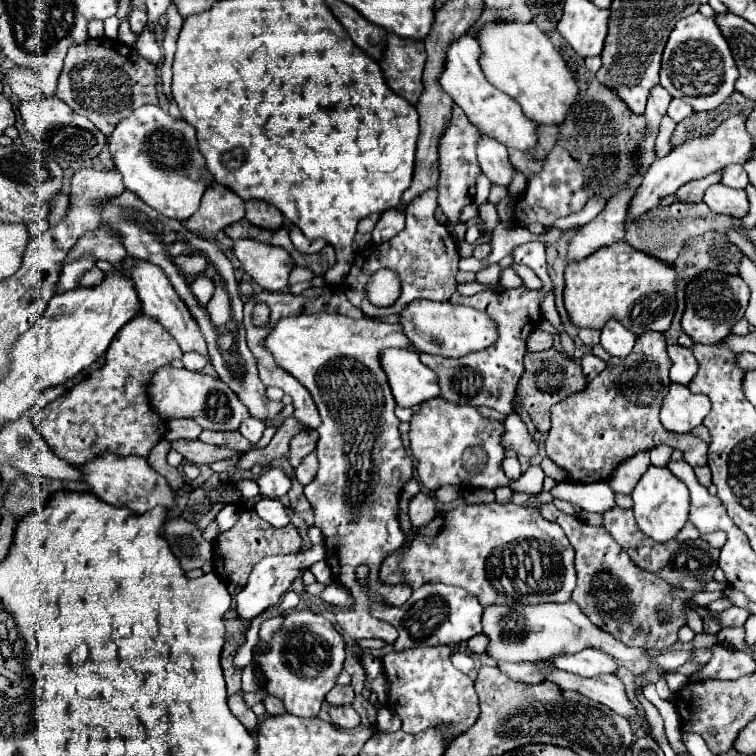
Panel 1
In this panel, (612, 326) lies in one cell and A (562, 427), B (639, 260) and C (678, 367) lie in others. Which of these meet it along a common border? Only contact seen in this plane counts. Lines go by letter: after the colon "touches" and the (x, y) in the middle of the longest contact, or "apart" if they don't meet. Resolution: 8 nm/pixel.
A: touches (629, 353)
B: touches (622, 325)
C: apart

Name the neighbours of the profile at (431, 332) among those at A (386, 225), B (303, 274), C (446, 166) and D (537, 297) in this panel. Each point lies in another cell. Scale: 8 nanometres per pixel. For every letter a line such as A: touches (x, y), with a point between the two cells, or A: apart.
A: apart
B: apart
C: apart
D: touches (471, 351)

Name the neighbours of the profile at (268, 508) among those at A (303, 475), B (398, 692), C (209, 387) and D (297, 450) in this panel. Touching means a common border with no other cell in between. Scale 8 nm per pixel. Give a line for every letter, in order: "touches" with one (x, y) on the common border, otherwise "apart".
A: apart
B: apart
C: apart
D: apart

